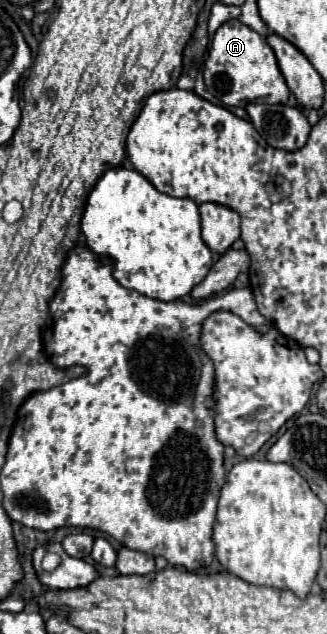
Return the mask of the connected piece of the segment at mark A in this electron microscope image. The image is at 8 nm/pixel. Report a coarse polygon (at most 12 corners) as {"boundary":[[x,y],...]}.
{"boundary":[[239,20],[215,32],[203,76],[225,106],[287,104],[271,46]]}

